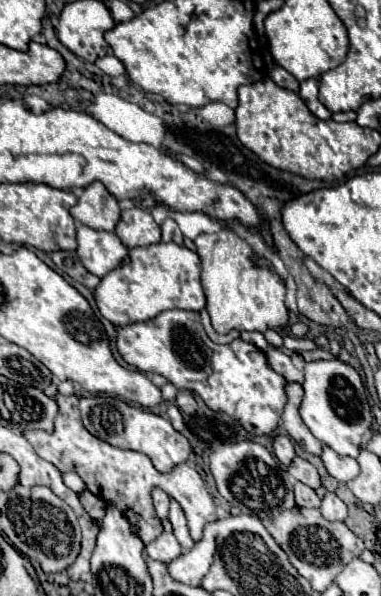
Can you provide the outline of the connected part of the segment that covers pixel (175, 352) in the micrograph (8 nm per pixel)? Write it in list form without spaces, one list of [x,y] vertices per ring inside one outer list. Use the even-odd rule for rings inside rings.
[[[162,311],[146,323],[116,327],[116,333],[118,353],[138,371],[160,373],[178,389],[192,389],[210,409],[224,411],[238,419],[252,435],[270,435],[278,427],[286,405],[286,379],[268,367],[266,357],[258,347],[244,343],[242,339],[234,339],[226,345],[210,341],[196,311]],[[212,375],[218,375],[218,379],[212,379]]]

